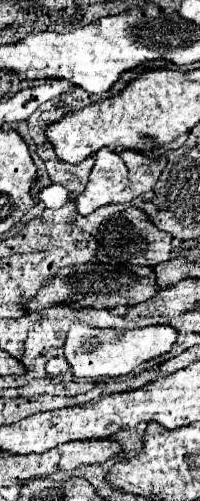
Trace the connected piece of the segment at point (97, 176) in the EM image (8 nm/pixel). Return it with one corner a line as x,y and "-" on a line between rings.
100,149
96,155
94,169
90,173
84,195
76,199
78,213
90,215
102,205
108,205
112,197
128,185
128,167
122,157
112,149

